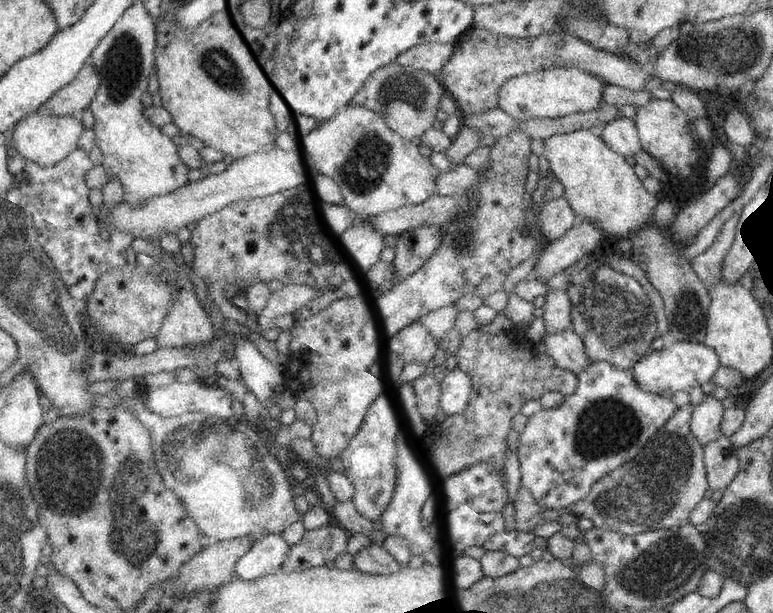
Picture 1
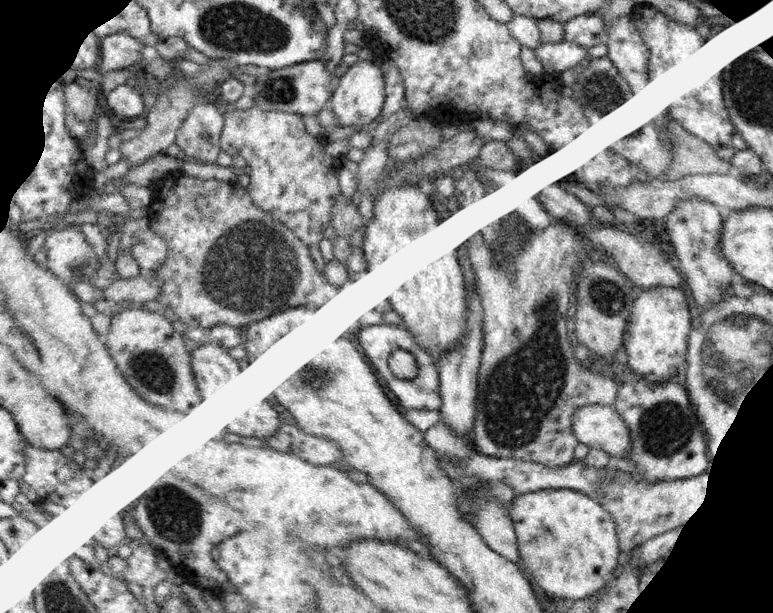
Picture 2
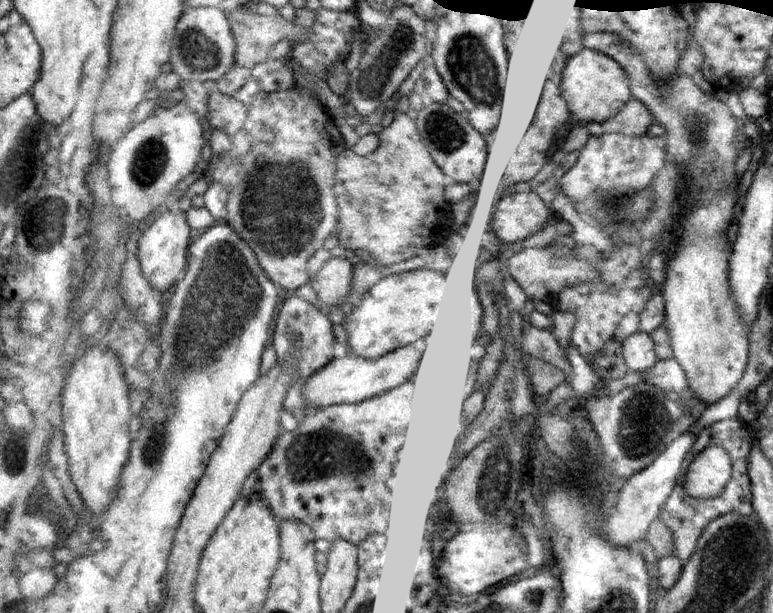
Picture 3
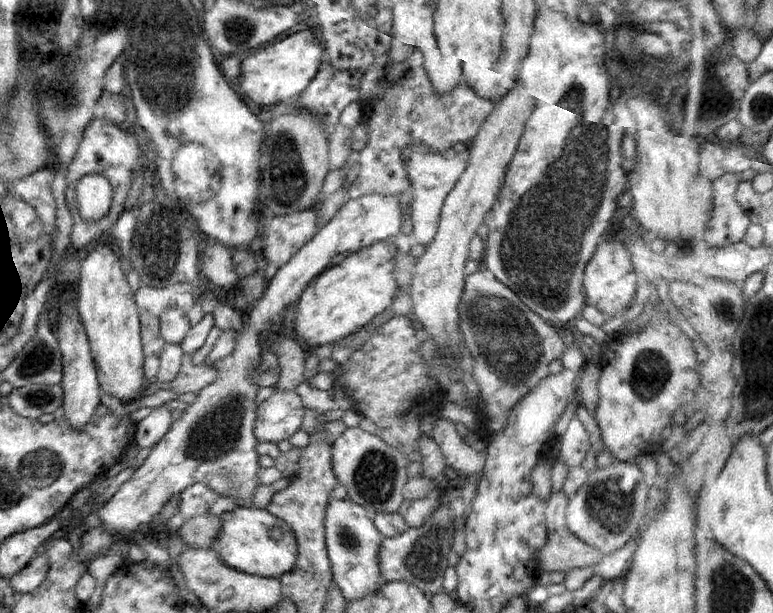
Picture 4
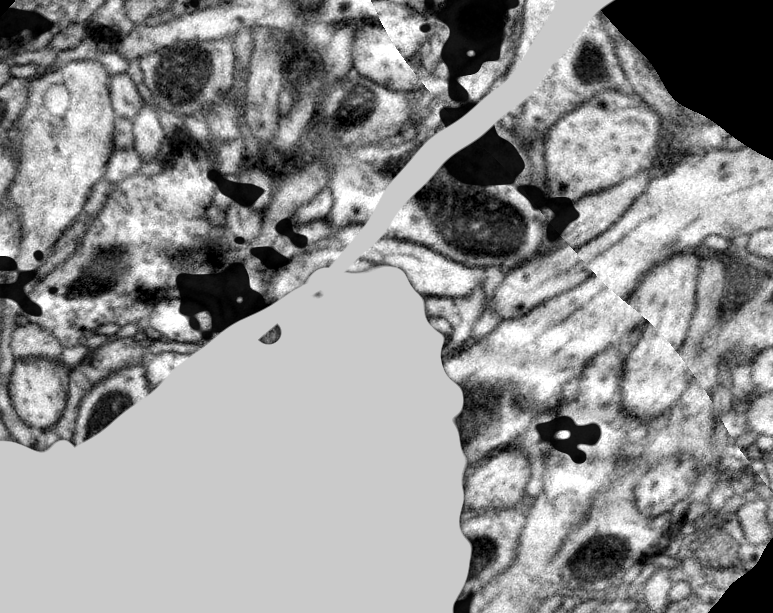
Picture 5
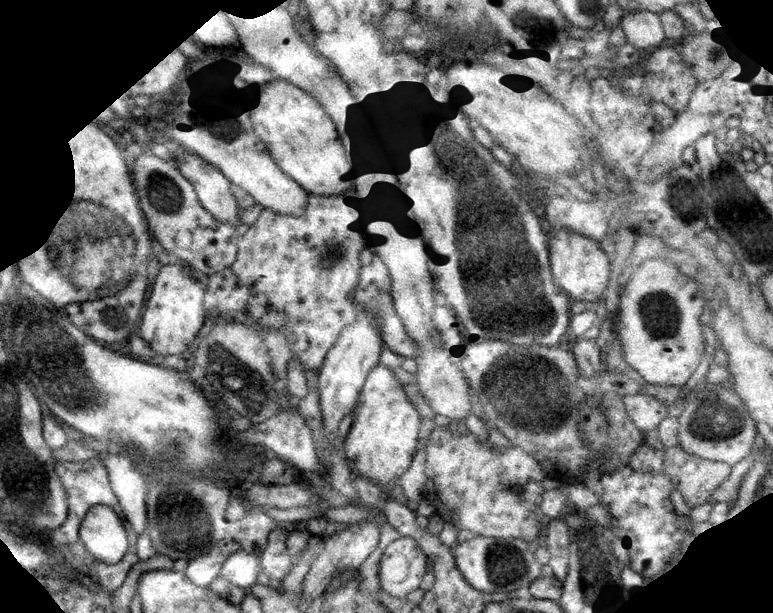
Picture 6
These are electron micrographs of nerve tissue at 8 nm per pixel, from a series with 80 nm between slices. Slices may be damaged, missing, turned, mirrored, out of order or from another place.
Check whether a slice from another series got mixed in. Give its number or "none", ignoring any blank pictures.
1

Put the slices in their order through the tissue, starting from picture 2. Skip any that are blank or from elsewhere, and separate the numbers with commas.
2, 5, 3, 6, 4

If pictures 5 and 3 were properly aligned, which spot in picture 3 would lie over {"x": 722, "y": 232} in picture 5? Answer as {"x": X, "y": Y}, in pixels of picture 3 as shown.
{"x": 82, "y": 559}

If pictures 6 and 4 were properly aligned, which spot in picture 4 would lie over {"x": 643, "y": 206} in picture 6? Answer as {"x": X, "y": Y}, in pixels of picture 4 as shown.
{"x": 692, "y": 286}

